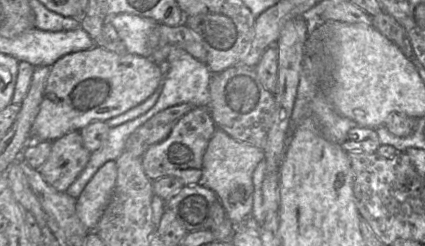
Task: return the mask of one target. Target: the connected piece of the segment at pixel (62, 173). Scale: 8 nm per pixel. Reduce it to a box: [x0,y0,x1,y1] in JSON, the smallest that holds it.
[39,130,91,192]

